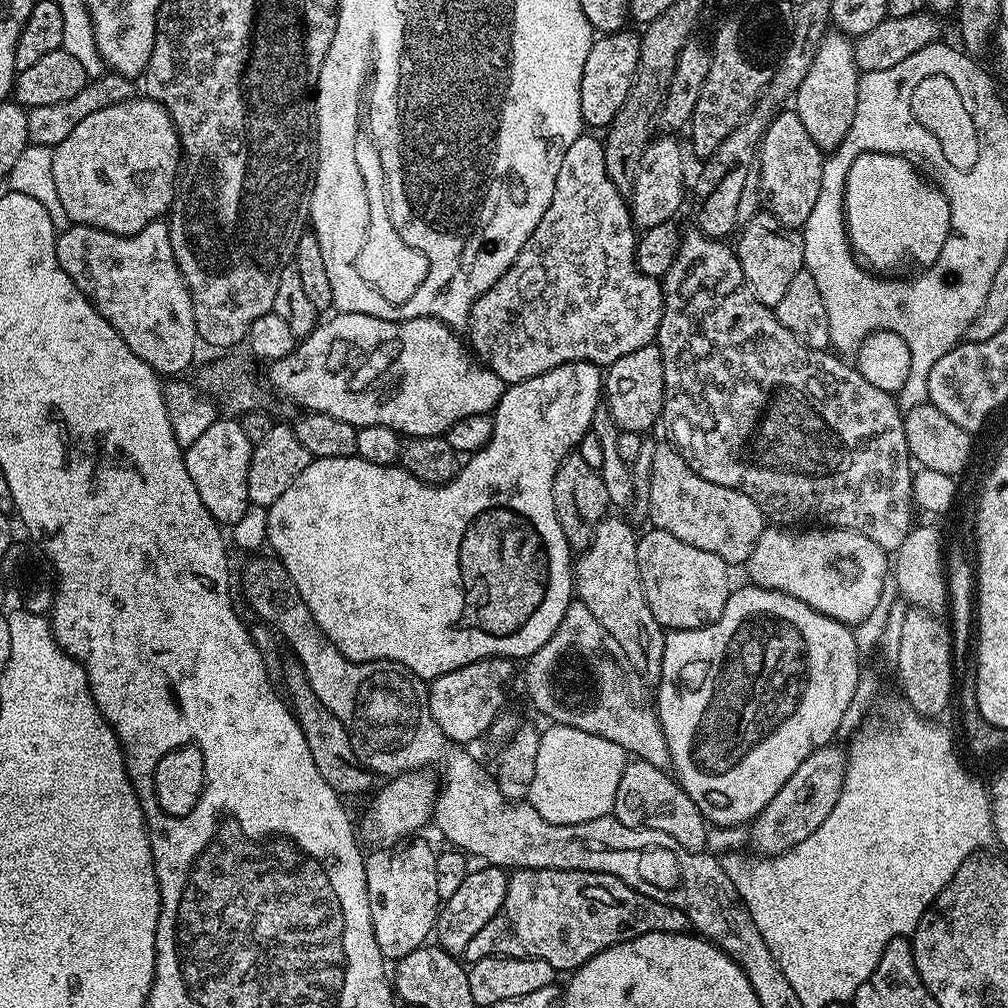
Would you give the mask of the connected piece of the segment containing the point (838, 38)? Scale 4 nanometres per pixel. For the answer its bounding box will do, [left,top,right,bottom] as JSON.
[794,34,861,154]

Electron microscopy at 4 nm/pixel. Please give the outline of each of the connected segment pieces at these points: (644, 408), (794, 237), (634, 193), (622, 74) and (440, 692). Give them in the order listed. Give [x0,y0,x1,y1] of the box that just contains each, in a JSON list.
[[602,343,664,434],[734,210,804,310],[630,135,686,230],[580,31,640,129],[428,656,512,742]]

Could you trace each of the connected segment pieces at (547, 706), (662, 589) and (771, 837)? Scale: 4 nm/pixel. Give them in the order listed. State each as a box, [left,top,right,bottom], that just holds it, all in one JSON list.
[[524,602,672,770],[636,528,730,628],[751,746,846,857]]

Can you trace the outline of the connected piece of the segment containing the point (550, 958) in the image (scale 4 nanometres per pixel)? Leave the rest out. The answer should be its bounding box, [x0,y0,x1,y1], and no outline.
[462,868,689,974]

